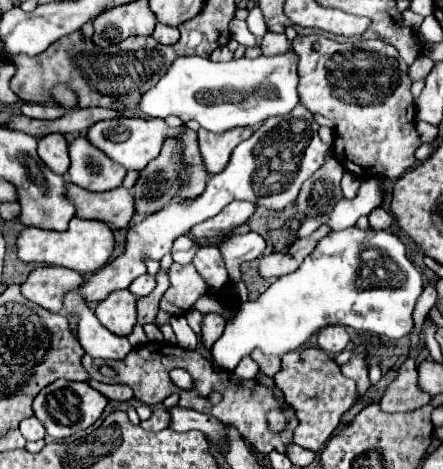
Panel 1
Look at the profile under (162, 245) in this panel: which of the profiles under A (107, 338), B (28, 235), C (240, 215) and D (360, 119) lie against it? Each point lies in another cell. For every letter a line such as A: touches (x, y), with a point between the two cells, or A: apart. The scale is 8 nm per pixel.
A: touches (84, 299)
B: touches (101, 267)
C: touches (221, 210)
D: touches (306, 108)

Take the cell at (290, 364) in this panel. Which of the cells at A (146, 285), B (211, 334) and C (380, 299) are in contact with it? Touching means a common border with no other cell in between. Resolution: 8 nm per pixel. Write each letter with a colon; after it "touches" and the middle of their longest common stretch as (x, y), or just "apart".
A: apart
B: apart
C: touches (291, 351)

